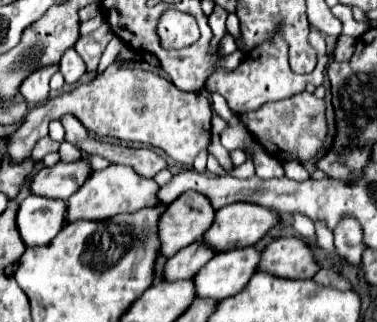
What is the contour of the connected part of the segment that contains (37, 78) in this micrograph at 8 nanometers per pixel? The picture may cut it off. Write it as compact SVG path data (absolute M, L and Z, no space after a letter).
M48 66L48 68L42 68L34 74L30 74L22 86L20 86L20 94L26 98L28 104L42 104L44 100L48 100L50 96L50 86L48 86L48 80L50 76L58 70L58 66Z

